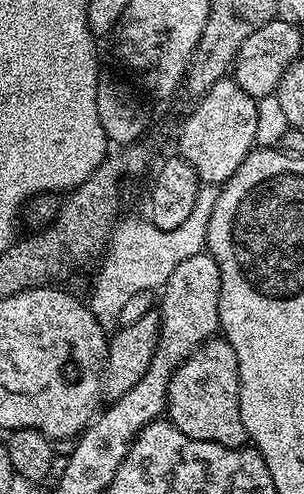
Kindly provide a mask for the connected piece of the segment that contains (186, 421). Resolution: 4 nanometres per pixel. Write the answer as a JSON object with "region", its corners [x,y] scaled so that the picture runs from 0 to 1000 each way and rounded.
{"region":[[[688,686],[566,757],[546,848],[612,877],[612,885],[638,885],[651,893],[704,893],[747,905],[796,905],[819,895],[789,834],[783,723],[747,686]]]}

